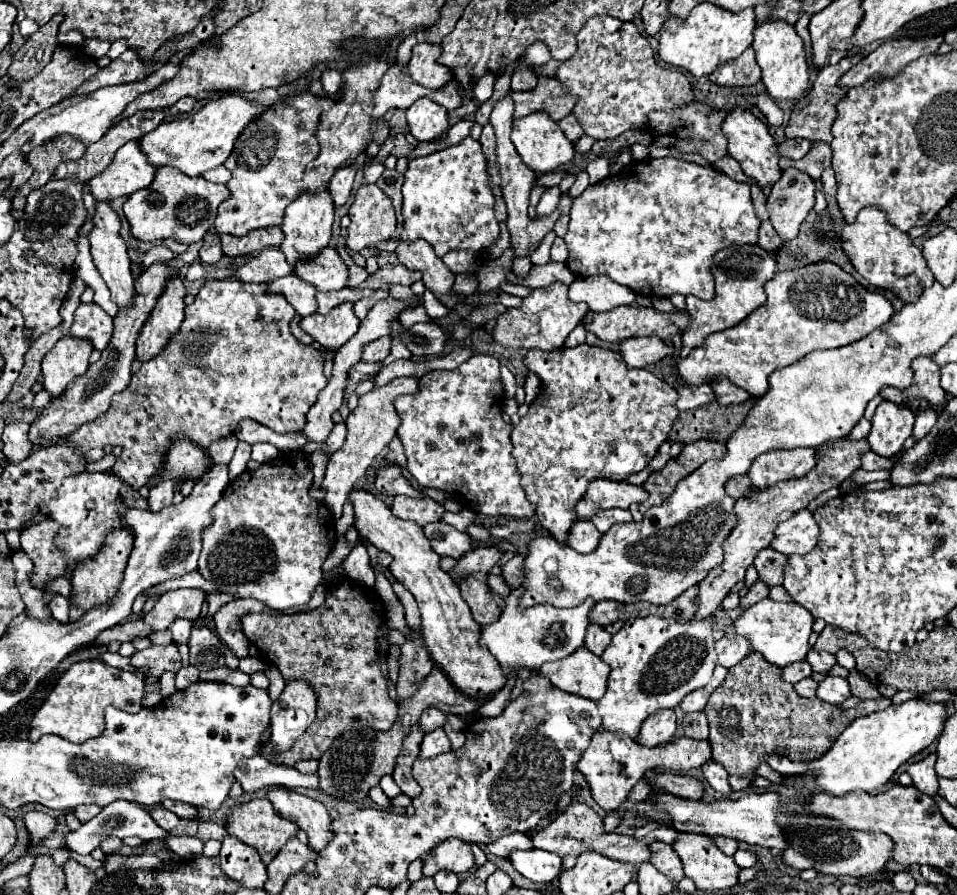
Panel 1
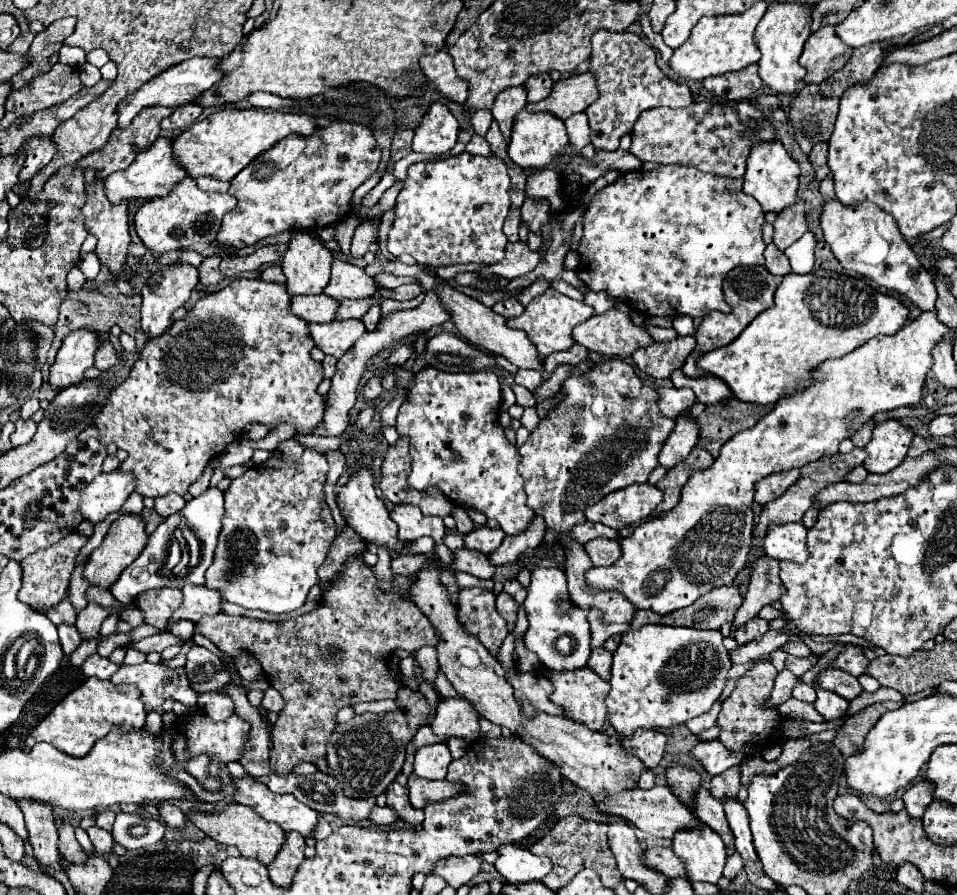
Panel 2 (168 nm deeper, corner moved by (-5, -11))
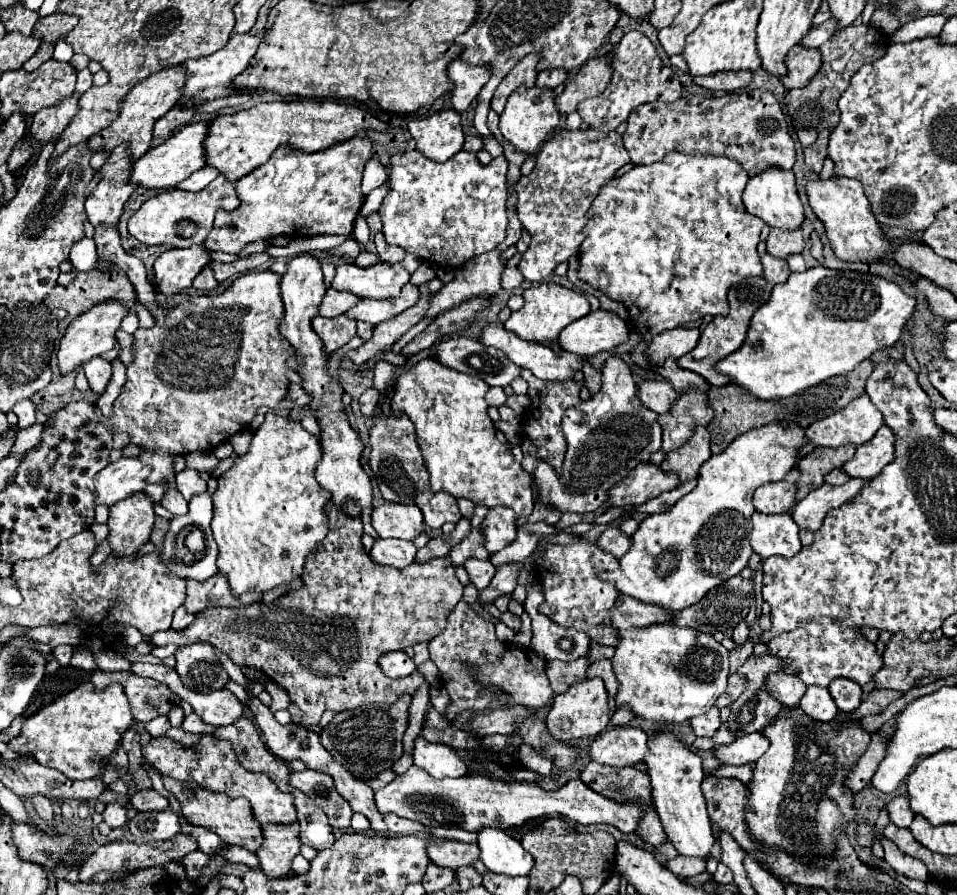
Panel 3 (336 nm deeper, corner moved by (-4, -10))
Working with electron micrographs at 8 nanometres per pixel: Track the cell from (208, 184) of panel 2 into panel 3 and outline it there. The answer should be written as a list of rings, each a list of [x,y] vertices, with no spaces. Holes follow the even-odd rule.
[[[205,165],[205,167],[199,169],[197,173],[193,173],[189,179],[181,181],[181,183],[177,185],[177,189],[185,189],[185,191],[201,191],[201,189],[205,189],[217,175],[219,175],[219,171],[217,171],[215,167]]]

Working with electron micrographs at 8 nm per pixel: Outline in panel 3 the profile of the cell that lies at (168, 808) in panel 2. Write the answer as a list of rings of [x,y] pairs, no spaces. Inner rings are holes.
[[[141,789],[133,795],[129,795],[129,805],[137,811],[161,811],[161,809],[167,809],[169,807],[169,801],[159,795],[155,789]]]

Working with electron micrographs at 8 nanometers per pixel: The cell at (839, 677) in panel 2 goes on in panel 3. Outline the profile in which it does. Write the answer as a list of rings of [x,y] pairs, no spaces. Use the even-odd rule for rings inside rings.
[[[835,679],[829,685],[829,693],[833,701],[837,701],[837,709],[843,713],[851,713],[861,703],[861,687],[849,679]]]

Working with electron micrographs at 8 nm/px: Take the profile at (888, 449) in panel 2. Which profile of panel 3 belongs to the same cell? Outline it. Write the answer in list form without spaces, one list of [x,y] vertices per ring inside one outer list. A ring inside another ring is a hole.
[[[881,427],[875,437],[855,449],[853,459],[845,461],[841,465],[841,471],[845,471],[849,477],[861,477],[861,479],[873,479],[881,473],[881,469],[893,461],[893,431],[889,427]]]

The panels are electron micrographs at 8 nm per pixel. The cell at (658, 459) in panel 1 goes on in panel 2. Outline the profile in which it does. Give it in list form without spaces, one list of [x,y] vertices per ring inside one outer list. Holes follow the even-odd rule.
[[[682,414],[676,420],[676,428],[672,430],[672,434],[668,436],[662,452],[660,452],[660,464],[670,470],[674,468],[674,464],[680,464],[682,460],[686,460],[686,456],[690,454],[690,450],[696,446],[698,440],[698,426],[696,422]]]

